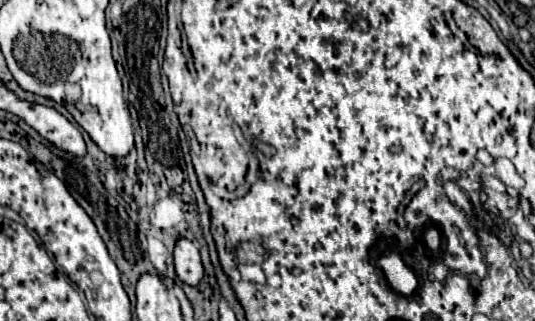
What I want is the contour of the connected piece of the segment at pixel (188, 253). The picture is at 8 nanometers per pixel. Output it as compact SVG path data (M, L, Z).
M179 238L175 242L175 250L173 250L173 262L175 262L175 272L177 276L189 284L189 286L197 286L203 278L203 266L201 266L201 256L197 246L187 240L187 238Z

